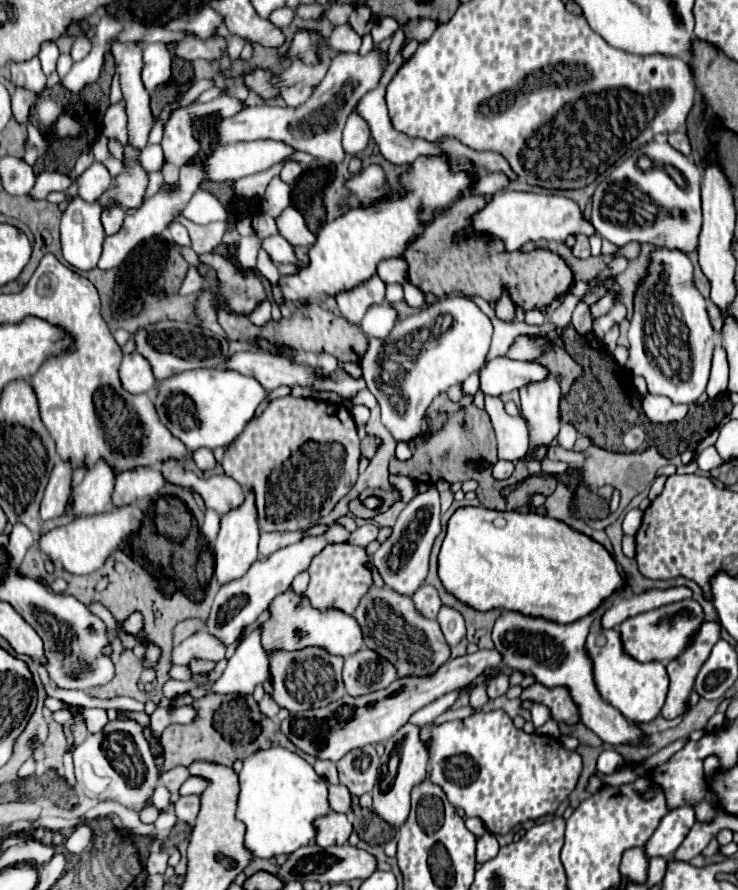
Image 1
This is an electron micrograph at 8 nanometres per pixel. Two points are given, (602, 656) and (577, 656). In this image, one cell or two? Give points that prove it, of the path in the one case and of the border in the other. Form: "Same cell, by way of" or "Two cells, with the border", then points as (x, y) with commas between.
Two cells, with the border (595, 629), (589, 634), (586, 641), (587, 652), (593, 661), (595, 684), (599, 694), (601, 694), (601, 698), (617, 709)

